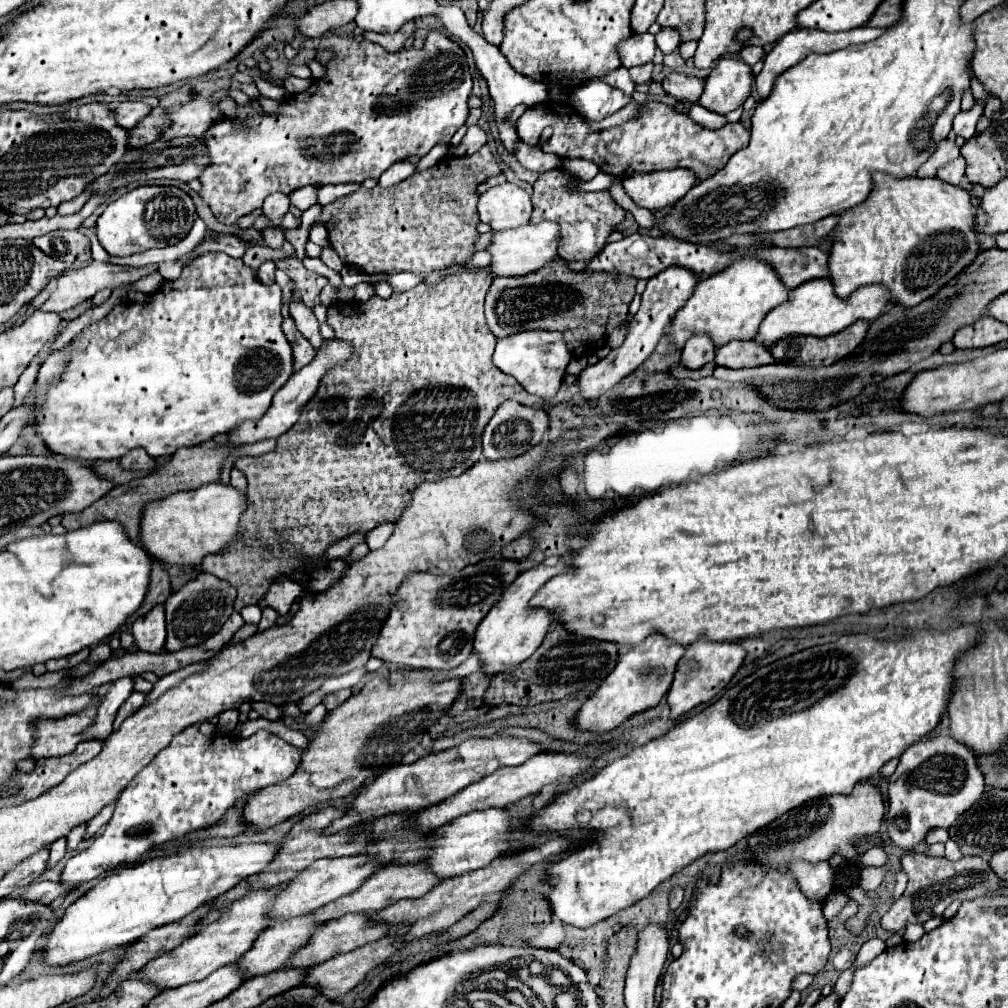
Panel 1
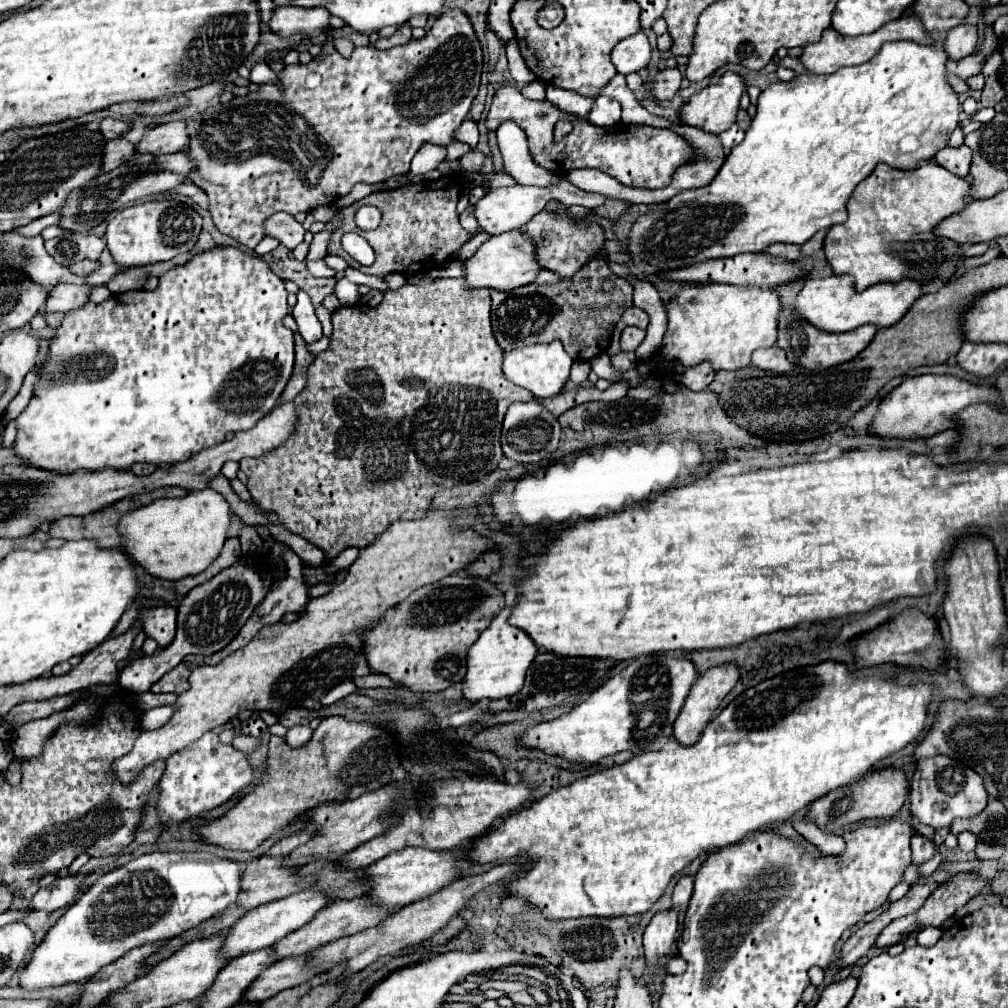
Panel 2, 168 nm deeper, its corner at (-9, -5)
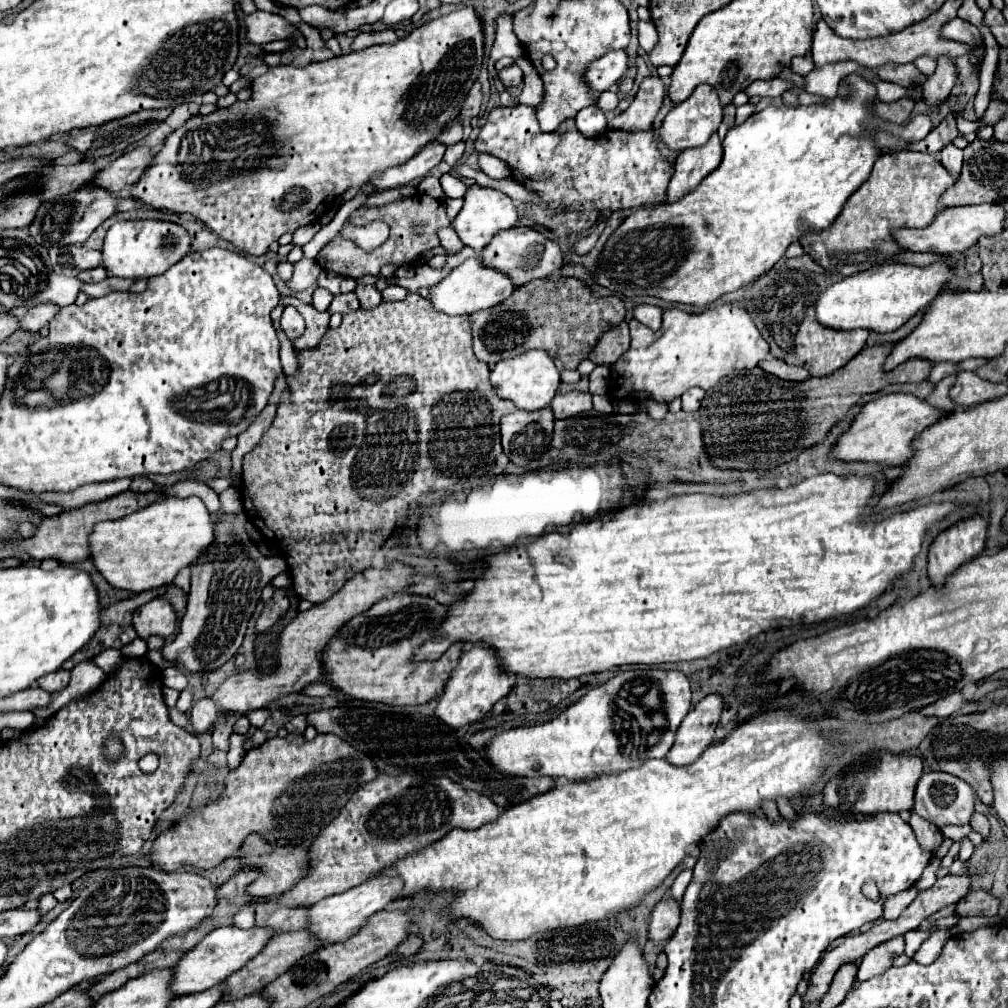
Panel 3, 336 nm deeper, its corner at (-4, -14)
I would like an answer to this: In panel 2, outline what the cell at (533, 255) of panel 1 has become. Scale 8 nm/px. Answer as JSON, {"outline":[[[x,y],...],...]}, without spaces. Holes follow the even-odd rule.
{"outline":[[[507,231],[503,235],[495,235],[487,239],[471,259],[463,261],[465,269],[465,287],[467,289],[497,289],[497,291],[511,291],[517,287],[523,287],[531,283],[537,273],[541,271],[539,263],[535,261],[533,255],[533,245],[531,241],[525,239],[521,231]]]}

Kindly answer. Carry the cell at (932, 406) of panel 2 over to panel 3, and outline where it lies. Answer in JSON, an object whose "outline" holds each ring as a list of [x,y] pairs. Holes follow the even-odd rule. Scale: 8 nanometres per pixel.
{"outline":[[[884,394],[880,398],[870,400],[862,412],[854,418],[852,426],[840,436],[836,448],[830,452],[830,458],[846,460],[846,462],[878,462],[884,466],[898,466],[904,464],[914,454],[914,440],[916,436],[938,422],[944,414],[928,404],[926,400],[914,394]]]}

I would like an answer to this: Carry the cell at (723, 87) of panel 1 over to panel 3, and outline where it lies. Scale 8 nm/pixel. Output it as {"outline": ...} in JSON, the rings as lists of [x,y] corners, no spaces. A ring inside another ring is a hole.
{"outline":[[[704,84],[704,86],[698,86],[688,100],[684,100],[682,104],[676,104],[668,112],[668,116],[664,118],[664,122],[660,126],[660,136],[662,136],[664,144],[672,150],[704,146],[710,140],[710,136],[718,130],[722,116],[724,116],[724,106],[720,104],[718,92],[712,86]]]}

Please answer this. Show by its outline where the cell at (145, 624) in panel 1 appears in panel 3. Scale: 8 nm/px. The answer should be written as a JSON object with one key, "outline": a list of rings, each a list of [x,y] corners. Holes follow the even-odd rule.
{"outline":[[[154,598],[134,612],[134,628],[142,640],[148,640],[150,636],[170,638],[176,630],[176,612],[170,602]]]}

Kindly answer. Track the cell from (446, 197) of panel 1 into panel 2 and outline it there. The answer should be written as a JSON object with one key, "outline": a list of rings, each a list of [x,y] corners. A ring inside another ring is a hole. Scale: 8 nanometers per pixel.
{"outline":[[[441,177],[437,181],[425,181],[419,185],[405,185],[395,191],[381,191],[373,193],[355,205],[343,209],[343,225],[333,233],[329,241],[329,255],[339,255],[349,261],[351,267],[367,273],[367,275],[379,275],[385,277],[387,273],[427,273],[429,269],[445,263],[465,241],[469,241],[469,233],[461,227],[455,205],[459,201],[461,183],[457,177]],[[361,205],[373,205],[381,211],[381,223],[373,231],[361,231],[355,225],[355,213]],[[345,233],[357,233],[375,251],[375,263],[365,267],[351,259],[345,249],[341,247],[341,237]]]}

